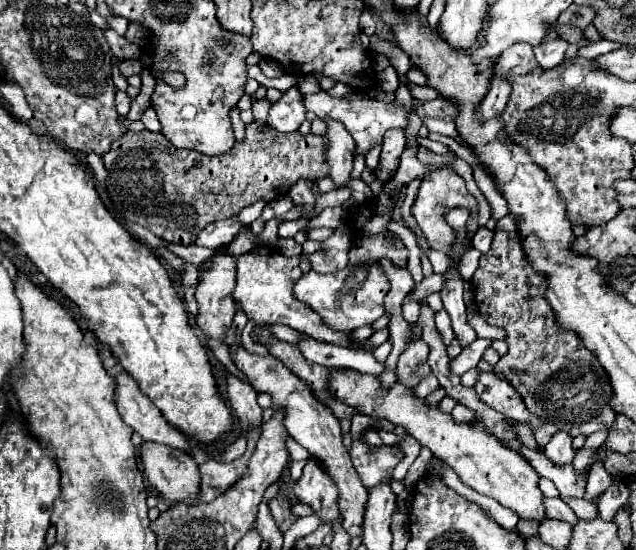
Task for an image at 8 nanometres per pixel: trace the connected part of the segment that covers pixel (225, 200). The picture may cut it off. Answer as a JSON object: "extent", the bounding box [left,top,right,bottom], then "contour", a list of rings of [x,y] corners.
{"extent":[103,123,329,245],"contour":[[[251,123],[245,131],[245,141],[239,141],[231,153],[221,157],[207,157],[197,151],[189,149],[175,149],[169,145],[163,133],[133,133],[127,131],[121,139],[117,139],[109,153],[103,155],[103,165],[109,173],[107,189],[111,205],[125,215],[125,219],[139,223],[153,231],[157,237],[169,243],[193,245],[197,235],[209,225],[219,219],[227,219],[237,215],[247,205],[265,199],[273,201],[287,195],[289,187],[301,179],[323,179],[329,177],[329,165],[325,165],[325,137],[319,135],[299,135],[295,133],[277,133],[269,125]]]}

